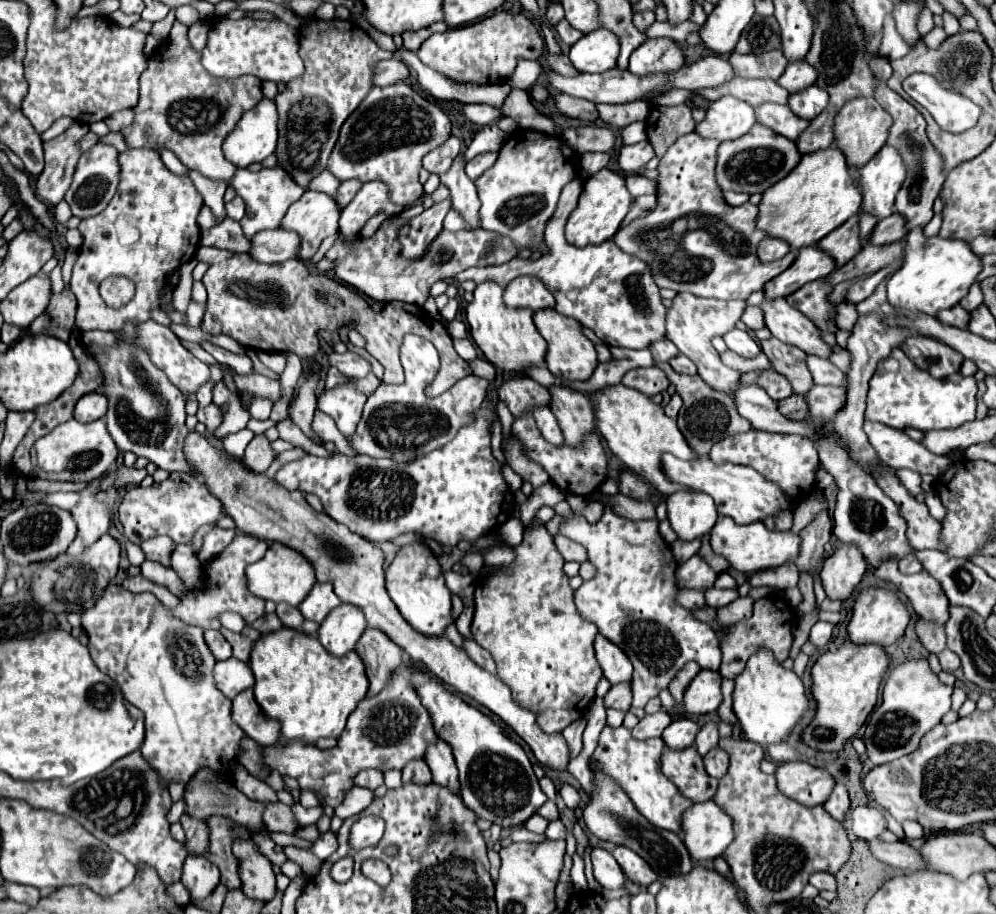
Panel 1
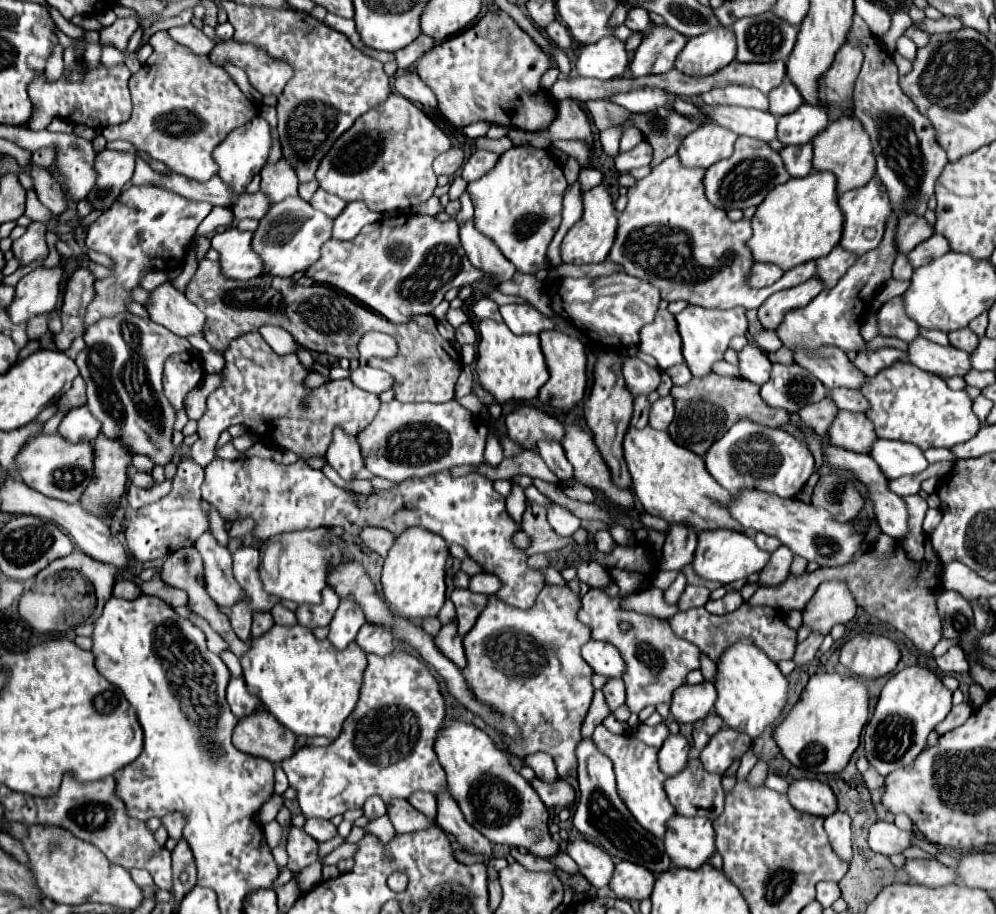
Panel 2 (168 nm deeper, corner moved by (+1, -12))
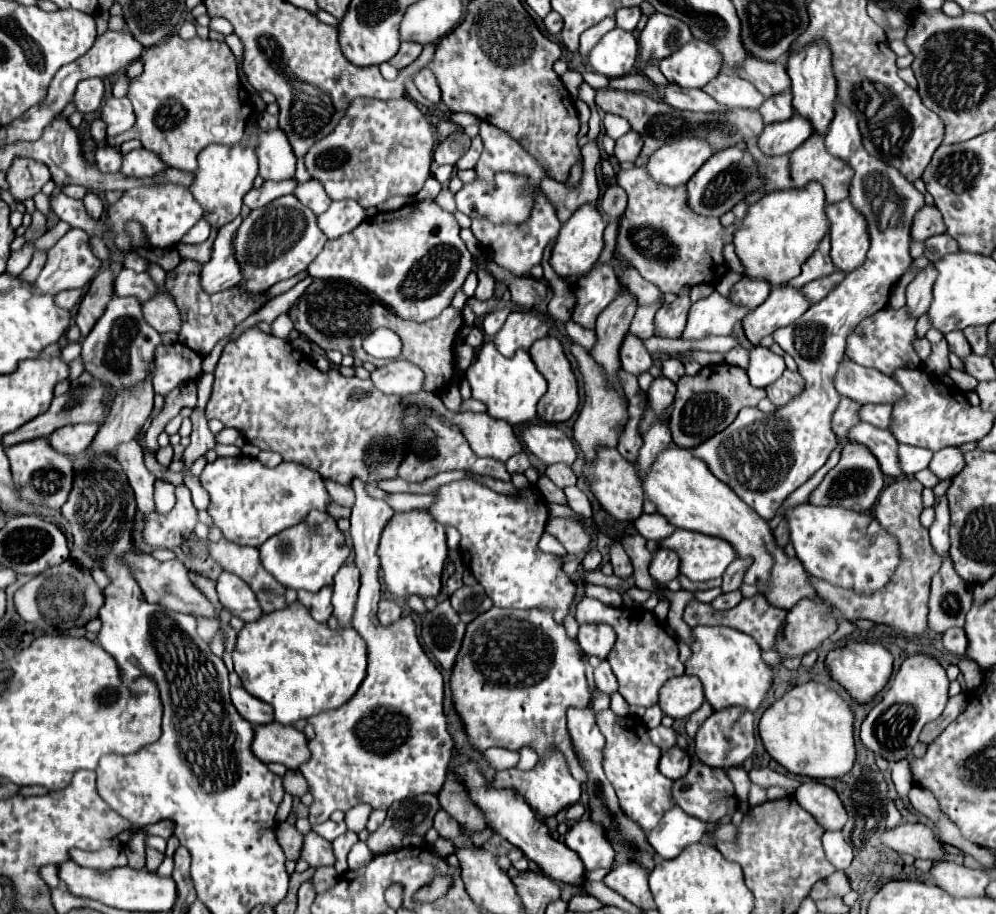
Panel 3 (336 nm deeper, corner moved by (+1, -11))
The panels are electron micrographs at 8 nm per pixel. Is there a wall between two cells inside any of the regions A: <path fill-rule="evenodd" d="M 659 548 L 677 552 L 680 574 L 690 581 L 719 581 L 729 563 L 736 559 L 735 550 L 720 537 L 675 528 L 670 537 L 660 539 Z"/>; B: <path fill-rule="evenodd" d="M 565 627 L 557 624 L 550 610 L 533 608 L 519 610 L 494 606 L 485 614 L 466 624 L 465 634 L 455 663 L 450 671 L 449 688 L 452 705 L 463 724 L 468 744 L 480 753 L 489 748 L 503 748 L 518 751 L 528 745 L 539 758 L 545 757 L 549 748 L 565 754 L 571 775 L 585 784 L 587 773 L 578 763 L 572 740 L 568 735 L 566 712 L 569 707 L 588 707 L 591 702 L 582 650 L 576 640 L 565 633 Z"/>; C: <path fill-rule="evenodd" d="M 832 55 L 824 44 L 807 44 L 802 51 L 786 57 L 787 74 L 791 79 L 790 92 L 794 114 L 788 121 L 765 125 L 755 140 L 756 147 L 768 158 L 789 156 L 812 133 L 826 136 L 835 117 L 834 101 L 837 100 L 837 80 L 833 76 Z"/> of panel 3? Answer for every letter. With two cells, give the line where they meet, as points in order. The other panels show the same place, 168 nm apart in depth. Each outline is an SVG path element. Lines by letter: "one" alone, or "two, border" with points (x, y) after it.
A: one
B: one
C: two, border (794, 114), (800, 114), (811, 125), (814, 132)

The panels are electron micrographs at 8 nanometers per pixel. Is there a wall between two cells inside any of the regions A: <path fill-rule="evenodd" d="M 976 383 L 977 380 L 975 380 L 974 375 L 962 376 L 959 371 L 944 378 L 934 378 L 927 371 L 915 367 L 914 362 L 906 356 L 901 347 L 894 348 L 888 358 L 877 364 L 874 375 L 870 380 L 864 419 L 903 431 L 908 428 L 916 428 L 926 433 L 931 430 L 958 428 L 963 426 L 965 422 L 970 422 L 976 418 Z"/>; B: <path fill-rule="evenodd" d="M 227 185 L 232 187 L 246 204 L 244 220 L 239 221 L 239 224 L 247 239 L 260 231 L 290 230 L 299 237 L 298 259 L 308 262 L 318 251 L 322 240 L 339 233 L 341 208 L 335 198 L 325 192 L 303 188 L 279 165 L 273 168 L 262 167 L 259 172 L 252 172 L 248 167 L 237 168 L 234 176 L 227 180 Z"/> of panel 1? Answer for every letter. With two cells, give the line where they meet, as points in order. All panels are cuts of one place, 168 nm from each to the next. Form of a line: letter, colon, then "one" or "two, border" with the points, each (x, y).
A: one
B: two, border (305, 189), (286, 210), (278, 224), (279, 228)

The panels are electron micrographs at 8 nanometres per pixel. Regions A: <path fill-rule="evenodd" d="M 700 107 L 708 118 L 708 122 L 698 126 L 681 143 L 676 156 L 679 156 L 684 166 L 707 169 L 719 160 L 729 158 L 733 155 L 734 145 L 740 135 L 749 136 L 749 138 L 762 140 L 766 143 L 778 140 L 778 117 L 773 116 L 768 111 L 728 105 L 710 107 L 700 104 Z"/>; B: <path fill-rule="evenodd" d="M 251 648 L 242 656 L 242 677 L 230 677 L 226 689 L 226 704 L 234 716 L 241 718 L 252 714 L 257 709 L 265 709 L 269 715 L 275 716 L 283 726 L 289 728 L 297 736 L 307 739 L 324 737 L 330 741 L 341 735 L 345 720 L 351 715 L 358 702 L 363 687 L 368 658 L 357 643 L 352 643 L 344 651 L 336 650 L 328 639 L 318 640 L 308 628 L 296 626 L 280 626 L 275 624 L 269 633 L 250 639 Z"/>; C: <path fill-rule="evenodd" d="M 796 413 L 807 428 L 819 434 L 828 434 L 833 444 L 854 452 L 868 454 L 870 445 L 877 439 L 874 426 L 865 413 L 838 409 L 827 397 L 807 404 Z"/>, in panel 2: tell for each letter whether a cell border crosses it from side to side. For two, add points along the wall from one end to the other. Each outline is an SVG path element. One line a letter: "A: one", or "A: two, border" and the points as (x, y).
A: two, border (708, 120), (715, 120), (739, 135)
B: two, border (242, 677), (246, 688), (257, 699), (262, 708)
C: two, border (838, 409), (833, 414), (828, 425), (828, 433)

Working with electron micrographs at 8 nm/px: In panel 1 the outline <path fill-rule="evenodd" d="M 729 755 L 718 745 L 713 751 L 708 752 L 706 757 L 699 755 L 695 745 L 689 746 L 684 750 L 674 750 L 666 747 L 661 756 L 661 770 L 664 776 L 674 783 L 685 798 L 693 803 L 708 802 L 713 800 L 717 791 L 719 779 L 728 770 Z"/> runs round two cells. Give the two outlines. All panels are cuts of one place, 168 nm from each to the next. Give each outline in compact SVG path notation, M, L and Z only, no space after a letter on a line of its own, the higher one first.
M695 745L684 750L666 747L661 756L661 770L685 798L693 803L713 800L719 779L713 779L705 770L703 757Z
M718 745L713 751L708 752L706 757L703 757L703 762L708 775L713 779L721 779L728 770L729 755Z

